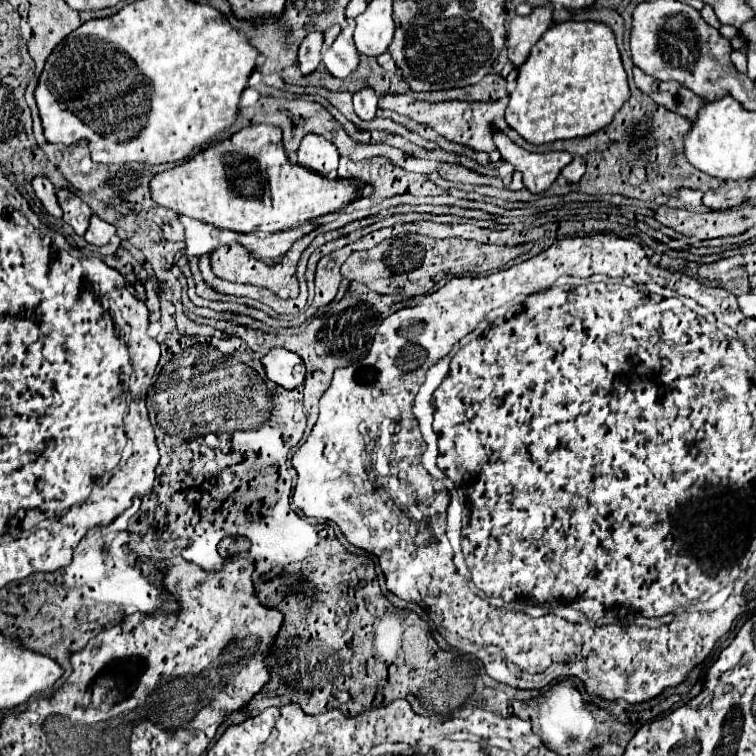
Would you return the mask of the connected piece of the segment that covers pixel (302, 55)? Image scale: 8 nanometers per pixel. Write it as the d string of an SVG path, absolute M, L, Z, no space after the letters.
M310 32L304 38L304 42L300 44L298 68L304 76L312 74L320 66L320 62L322 62L322 42L324 42L322 32Z

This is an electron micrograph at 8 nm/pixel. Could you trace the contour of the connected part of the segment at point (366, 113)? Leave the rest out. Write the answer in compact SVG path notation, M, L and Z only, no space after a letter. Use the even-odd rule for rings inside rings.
M362 88L354 94L354 110L362 120L372 120L378 110L378 96L372 88Z

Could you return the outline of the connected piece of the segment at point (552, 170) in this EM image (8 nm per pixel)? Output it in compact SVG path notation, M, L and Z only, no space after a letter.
M496 132L494 144L502 156L502 160L510 162L514 170L522 172L524 186L532 194L546 192L564 166L572 162L572 154L568 152L548 152L548 154L532 154L514 144L506 134Z

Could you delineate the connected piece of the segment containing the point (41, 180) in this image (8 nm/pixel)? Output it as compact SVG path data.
M36 176L32 180L32 188L36 192L36 198L42 202L42 206L46 208L46 212L54 218L62 218L62 210L58 206L58 198L56 198L56 190L52 186L52 182L44 176Z

